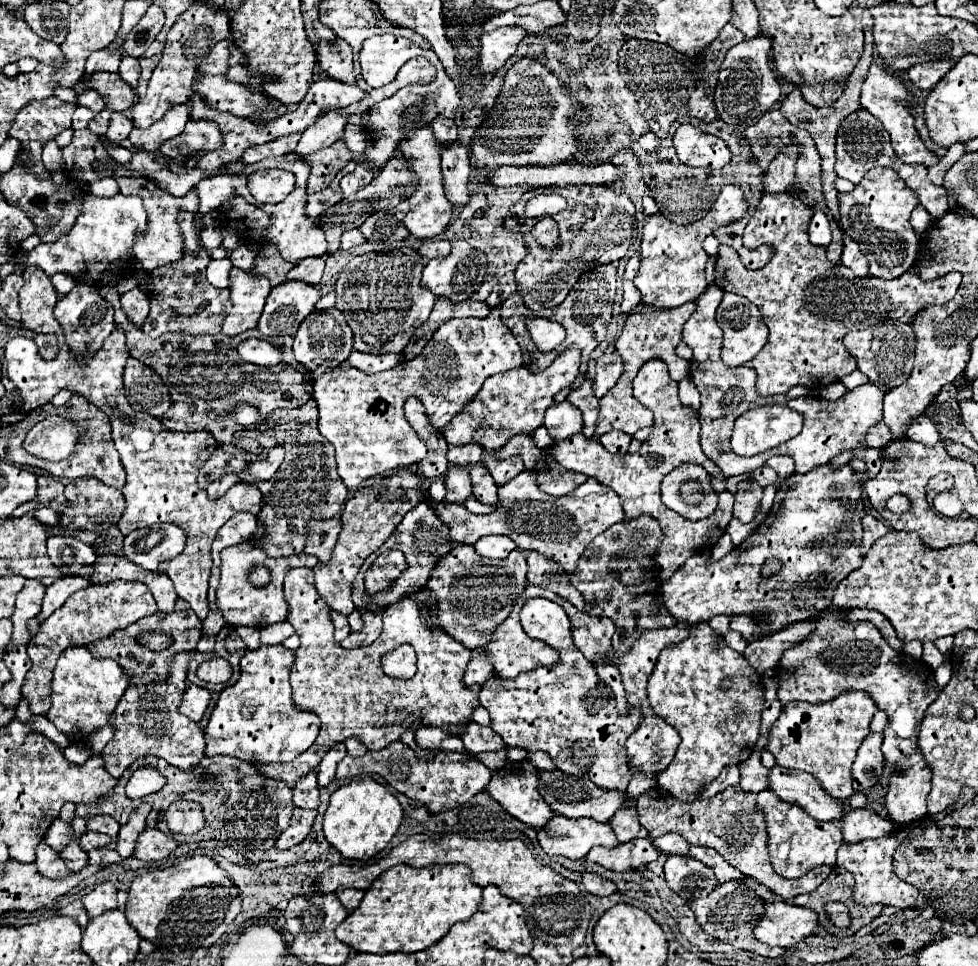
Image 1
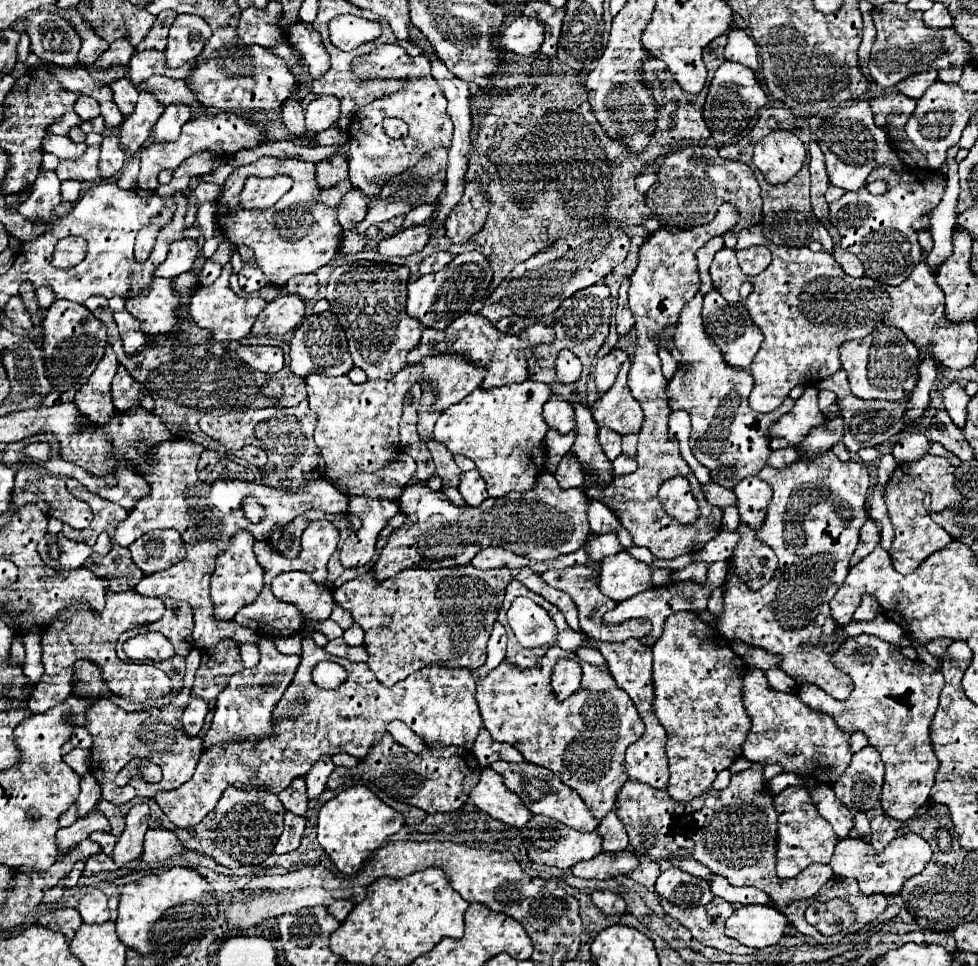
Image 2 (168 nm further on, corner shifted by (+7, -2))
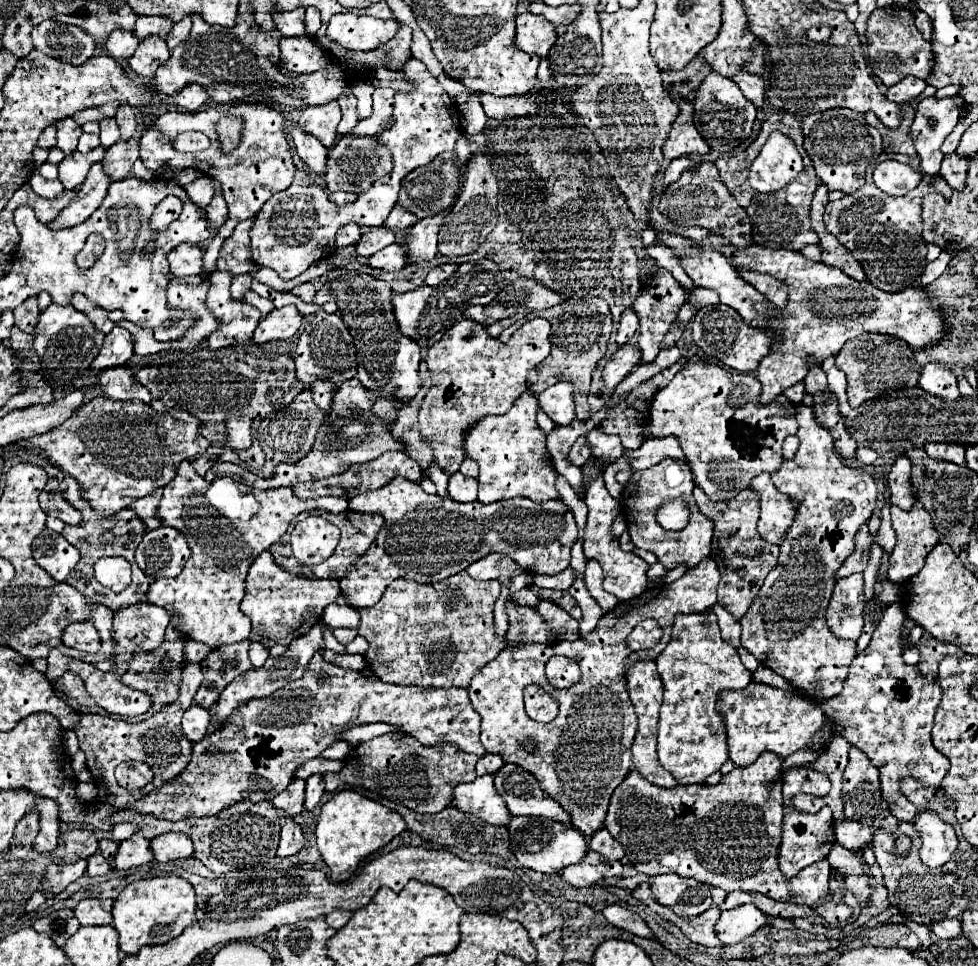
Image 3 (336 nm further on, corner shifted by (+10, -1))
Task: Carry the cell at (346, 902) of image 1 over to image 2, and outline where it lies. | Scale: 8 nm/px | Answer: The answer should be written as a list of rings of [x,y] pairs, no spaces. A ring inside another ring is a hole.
[[[341,898],[341,900],[335,900],[327,910],[339,920],[339,922],[343,922],[345,918],[347,918],[347,914],[351,912],[351,908],[353,908],[355,904],[351,902],[351,900],[345,900],[345,898]]]

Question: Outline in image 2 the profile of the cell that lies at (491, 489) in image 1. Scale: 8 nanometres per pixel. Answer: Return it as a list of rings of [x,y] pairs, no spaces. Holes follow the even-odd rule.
[[[469,470],[469,472],[461,474],[459,492],[461,492],[461,496],[465,498],[465,502],[469,506],[479,506],[487,498],[485,482],[483,482],[483,478],[481,478],[481,474],[477,470]]]

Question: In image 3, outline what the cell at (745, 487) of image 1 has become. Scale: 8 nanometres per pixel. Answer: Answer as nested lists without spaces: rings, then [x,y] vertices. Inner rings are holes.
[[[762,473],[762,475],[754,477],[750,487],[756,489],[762,499],[758,533],[766,541],[780,545],[798,513],[796,501],[790,495],[784,495],[776,489],[776,485],[770,479],[770,473]]]

